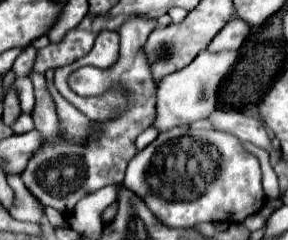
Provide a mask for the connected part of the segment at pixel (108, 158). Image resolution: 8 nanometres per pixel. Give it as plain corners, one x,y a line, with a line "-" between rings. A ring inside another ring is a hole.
132,17
120,27
120,57
108,69
97,69
89,66
82,67
71,74
68,79
71,89
81,96
95,96
106,93
108,89
122,89
126,93
126,109
108,121
94,121
92,137
86,141
68,141
60,137
60,119
56,115
54,99
48,93
44,75
30,73
28,77
34,83
36,107
32,113
36,131
42,135
40,149
32,155
26,169
22,171
22,181
30,189
30,193
46,207
54,207
64,217
70,217
76,205
76,167
78,167
78,201
106,185
120,183
124,179
124,171
128,161
136,155
134,139
152,125
154,121
154,103
156,103
156,83
152,81
146,55
142,45
148,35
156,27
154,19

